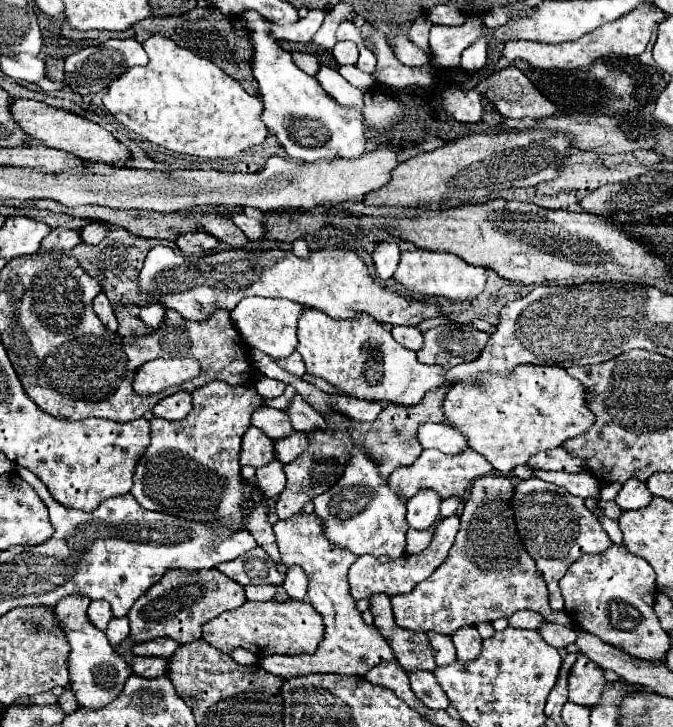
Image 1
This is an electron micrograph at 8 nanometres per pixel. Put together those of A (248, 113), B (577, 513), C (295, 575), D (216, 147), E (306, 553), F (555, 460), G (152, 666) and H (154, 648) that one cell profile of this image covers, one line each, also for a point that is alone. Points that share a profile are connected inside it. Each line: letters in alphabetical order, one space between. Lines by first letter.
A D
B
C
E
F
G
H

